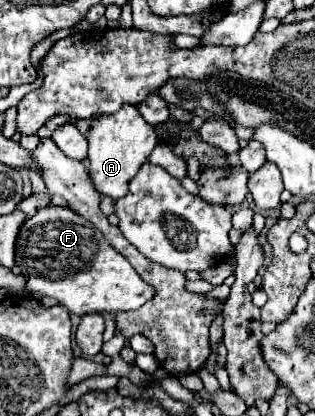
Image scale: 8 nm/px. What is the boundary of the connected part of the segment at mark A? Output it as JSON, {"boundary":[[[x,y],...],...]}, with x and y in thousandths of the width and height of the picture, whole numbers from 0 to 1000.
{"boundary":[[[390,255],[365,274],[333,274],[295,293],[289,317],[276,327],[283,341],[283,418],[314,462],[352,476],[384,476],[403,462],[403,438],[441,413],[454,389],[467,389],[473,370],[498,351],[492,308],[460,293],[441,274],[435,255]]]}

